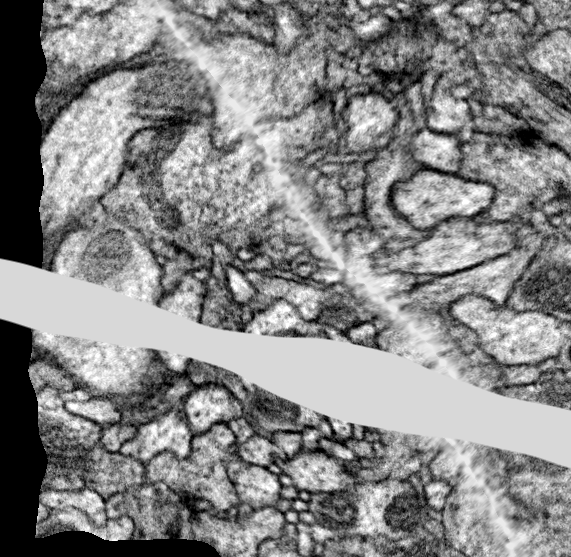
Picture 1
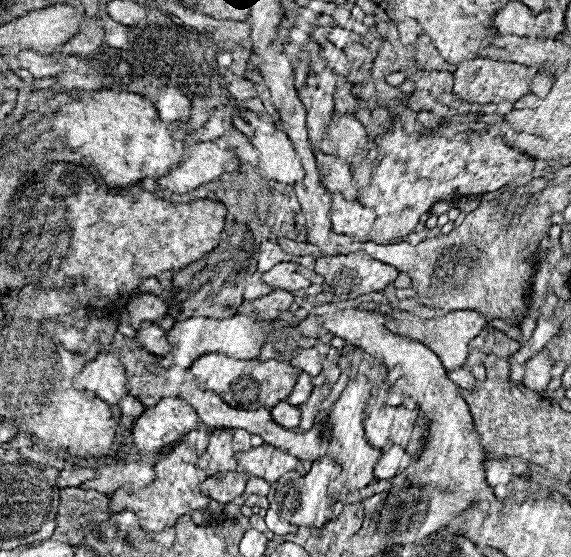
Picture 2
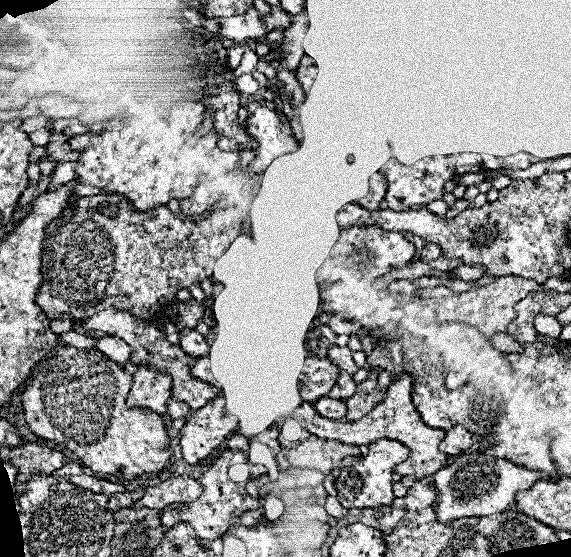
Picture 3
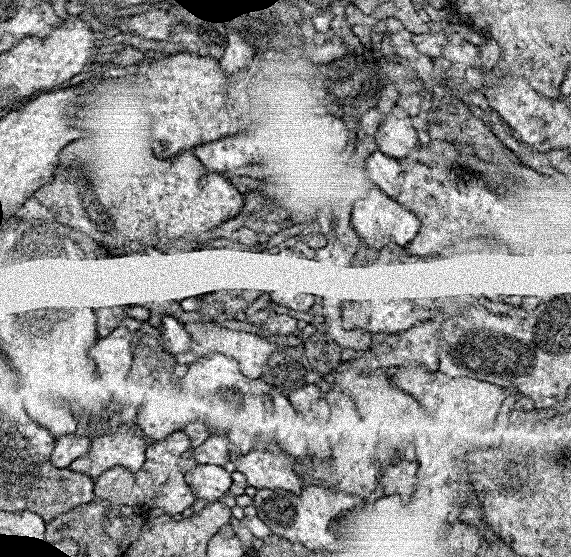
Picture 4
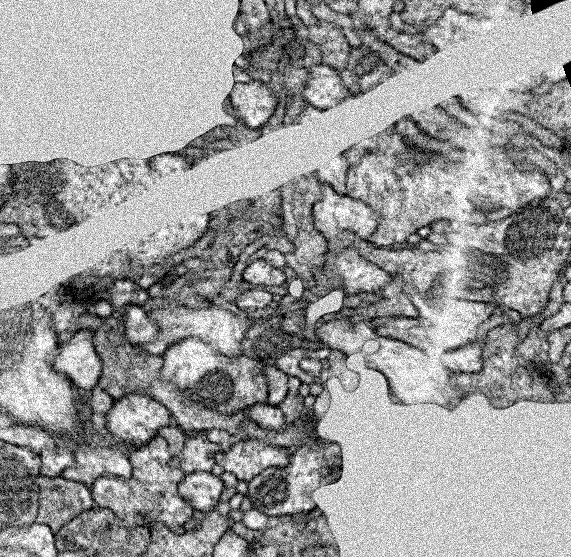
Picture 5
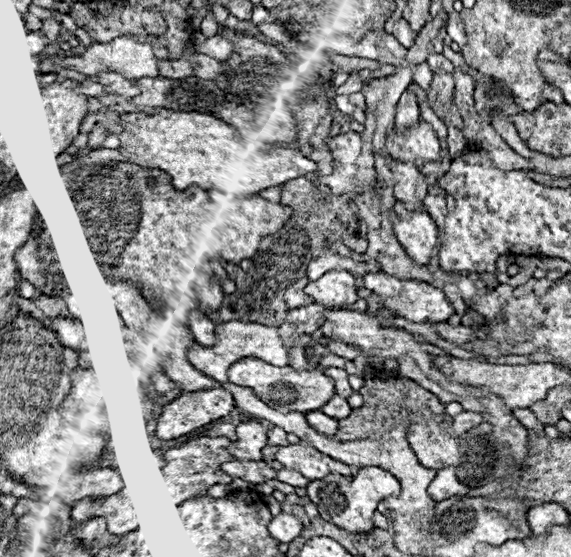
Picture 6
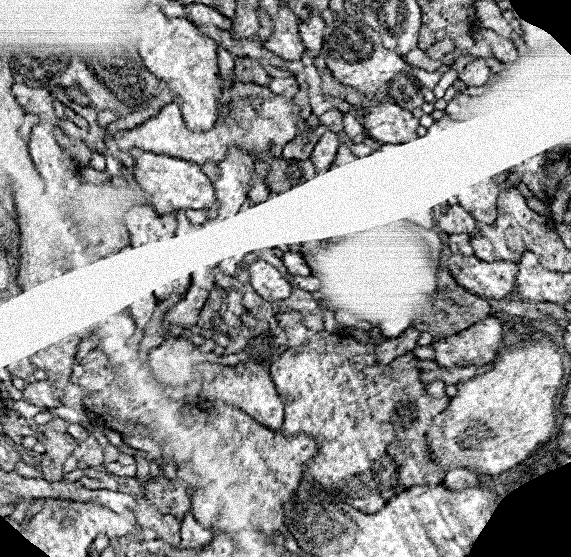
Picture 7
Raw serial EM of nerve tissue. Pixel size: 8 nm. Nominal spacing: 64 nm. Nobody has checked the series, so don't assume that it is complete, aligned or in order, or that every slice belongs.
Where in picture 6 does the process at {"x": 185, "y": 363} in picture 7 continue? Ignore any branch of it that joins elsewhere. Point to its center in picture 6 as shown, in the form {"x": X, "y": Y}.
{"x": 345, "y": 148}

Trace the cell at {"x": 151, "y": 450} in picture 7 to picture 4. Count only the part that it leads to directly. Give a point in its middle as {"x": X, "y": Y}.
{"x": 333, "y": 52}

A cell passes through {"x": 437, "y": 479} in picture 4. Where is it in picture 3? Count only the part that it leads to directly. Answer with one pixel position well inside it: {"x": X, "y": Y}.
{"x": 523, "y": 433}

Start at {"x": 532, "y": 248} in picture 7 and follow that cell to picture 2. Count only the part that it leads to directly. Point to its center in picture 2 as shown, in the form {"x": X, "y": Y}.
{"x": 177, "y": 493}

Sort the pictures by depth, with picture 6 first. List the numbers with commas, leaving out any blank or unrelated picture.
6, 3, 2, 5, 4, 1, 7

